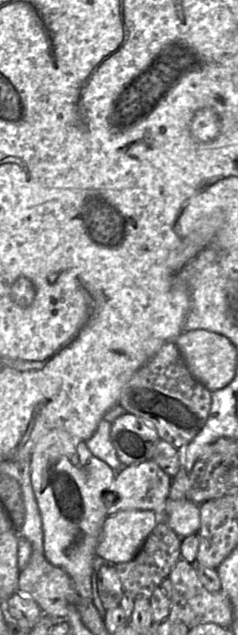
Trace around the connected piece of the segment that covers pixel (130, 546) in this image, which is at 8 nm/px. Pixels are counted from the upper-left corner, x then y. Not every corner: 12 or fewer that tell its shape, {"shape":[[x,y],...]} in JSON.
{"shape":[[148,510],[108,516],[96,556],[133,560],[157,523]]}

